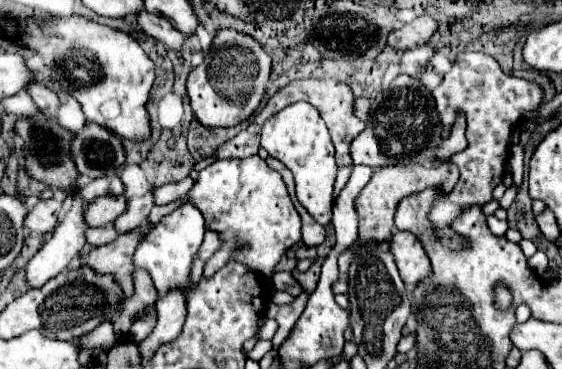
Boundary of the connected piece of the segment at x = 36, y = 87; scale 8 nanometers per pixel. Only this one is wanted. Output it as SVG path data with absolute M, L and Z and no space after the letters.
M32 81L32 83L28 83L26 91L30 93L30 97L34 99L34 103L36 103L48 117L54 115L54 109L56 109L56 105L58 105L58 97L56 97L56 93L54 93L52 89L48 89L44 83Z

